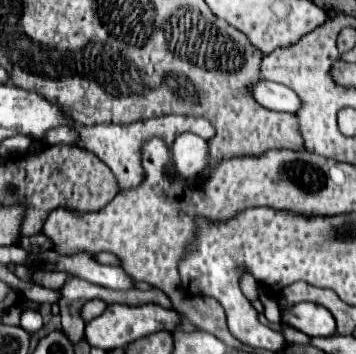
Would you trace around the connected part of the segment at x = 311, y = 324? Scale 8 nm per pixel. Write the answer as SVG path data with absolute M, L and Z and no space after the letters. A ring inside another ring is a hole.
M312 302L292 304L284 310L280 310L280 320L282 320L282 324L292 326L312 338L336 334L336 324L334 324L332 314L320 304L312 304Z

